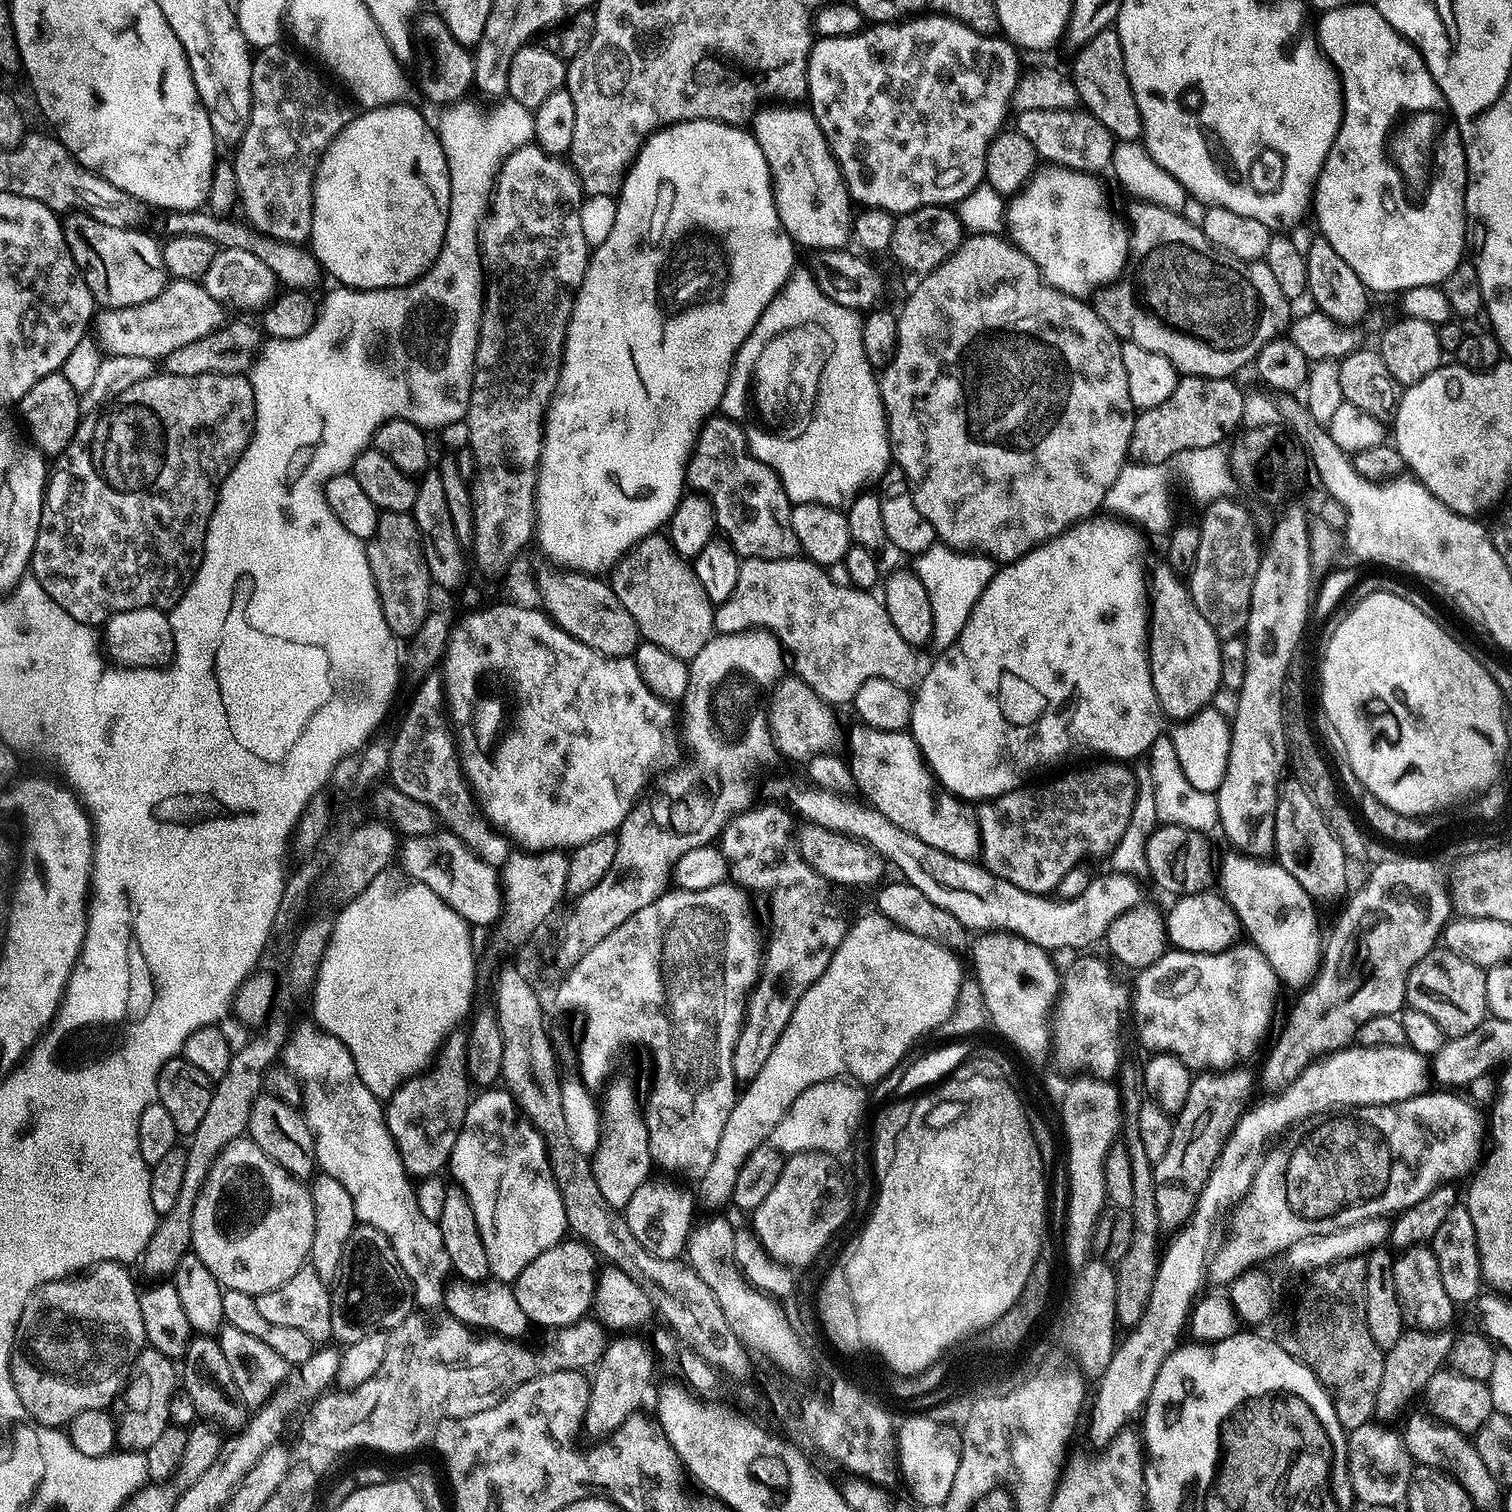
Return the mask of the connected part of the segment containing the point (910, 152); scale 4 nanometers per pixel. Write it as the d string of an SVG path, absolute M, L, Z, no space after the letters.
M916 14L911 18L904 18L890 24L872 24L852 36L843 38L820 38L812 45L812 52L808 56L808 94L809 105L819 100L841 100L844 104L824 104L816 112L816 121L826 138L828 148L836 159L840 168L844 185L848 195L857 205L865 209L876 209L891 214L903 214L918 210L920 207L934 207L936 205L956 206L970 195L985 179L988 147L1005 127L1004 119L1010 113L1012 95L1022 75L1020 56L1015 44L1007 38L996 34L975 32L967 28L962 22L952 19L951 16L935 14Z

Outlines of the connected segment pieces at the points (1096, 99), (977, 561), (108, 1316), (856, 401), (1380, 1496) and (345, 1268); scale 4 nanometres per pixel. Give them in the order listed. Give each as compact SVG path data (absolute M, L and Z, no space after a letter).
M1115 27L1094 34L1085 44L1079 45L1076 61L1070 67L1070 75L1078 90L1080 104L1089 116L1093 116L1117 141L1136 142L1144 135L1138 102L1134 102L1130 82L1126 78L1126 62L1122 54L1122 42Z
M937 542L931 548L915 557L914 573L926 586L930 598L930 610L934 610L934 630L932 638L937 649L951 648L962 634L962 626L972 613L980 596L994 575L994 564L983 554L973 554L968 550L949 548L943 542Z
M111 1262L98 1264L87 1269L83 1274L76 1274L63 1280L52 1280L49 1284L36 1288L34 1294L26 1302L16 1327L16 1345L12 1348L12 1381L18 1390L18 1398L22 1398L22 1404L26 1406L26 1410L40 1424L54 1429L68 1426L71 1420L84 1410L107 1409L109 1407L108 1403L115 1396L117 1399L123 1393L130 1377L133 1375L133 1368L140 1352L148 1344L146 1326L142 1324L142 1309L139 1305L141 1293L138 1291L138 1287L136 1288L136 1284L132 1281L132 1276L128 1271L129 1269L122 1264Z
M797 266L793 268L792 275L788 277L787 283L780 288L776 297L766 306L766 310L758 318L754 330L742 342L742 346L736 355L736 361L732 364L732 373L726 386L726 394L722 398L720 408L723 415L734 421L748 437L752 454L757 456L763 464L770 466L776 471L776 476L782 482L784 493L792 501L798 504L821 504L827 508L847 509L849 504L861 495L867 480L879 481L884 471L890 467L892 460L892 444L888 441L888 420L884 417L884 403L880 401L880 381L874 371L870 352L864 349L864 328L860 325L859 311L838 306L827 296L820 283L816 280L816 273L808 266Z
M1368 1421L1349 1431L1348 1472L1355 1499L1372 1506L1400 1506L1406 1502L1406 1472L1404 1460L1406 1453L1403 1445L1388 1446L1387 1428L1378 1422Z
M357 1223L350 1238L346 1238L331 1294L332 1335L344 1346L366 1338L366 1334L389 1333L414 1312L412 1283L406 1278L406 1270L402 1270L402 1262L398 1262L398 1254L394 1254L394 1246L390 1246L386 1234L369 1224Z

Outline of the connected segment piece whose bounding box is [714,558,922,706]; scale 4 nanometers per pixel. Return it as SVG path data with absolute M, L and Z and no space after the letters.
M793 558L791 560L744 560L738 570L738 586L734 586L734 594L730 594L730 598L722 605L719 605L714 612L714 628L721 636L726 634L738 634L739 632L751 632L753 630L767 630L772 633L780 642L781 649L796 663L794 668L795 675L799 676L804 684L820 696L820 699L829 706L837 706L836 704L844 704L855 701L858 694L858 688L864 682L872 678L882 678L889 682L894 682L898 687L915 689L919 685L922 675L922 664L920 668L920 660L917 649L911 648L906 642L906 638L902 638L902 634L898 634L894 622L890 622L890 614L886 614L883 603L879 599L872 597L871 591L855 586L836 586L831 581L827 571L821 565L812 563L807 558Z

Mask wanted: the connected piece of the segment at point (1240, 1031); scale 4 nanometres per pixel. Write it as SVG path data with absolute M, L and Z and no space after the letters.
M1237 942L1225 952L1182 952L1179 950L1168 950L1158 962L1154 962L1149 968L1139 969L1135 973L1136 988L1134 984L1134 1012L1136 1008L1136 1024L1140 1027L1140 1040L1146 1047L1152 1048L1153 1053L1168 1052L1171 1056L1177 1056L1187 1068L1199 1070L1199 1068L1228 1068L1236 1064L1240 1056L1248 1056L1256 1048L1256 1043L1268 1032L1272 1024L1272 1011L1276 1004L1272 999L1276 996L1278 981L1274 970L1266 962L1263 954L1250 942Z

